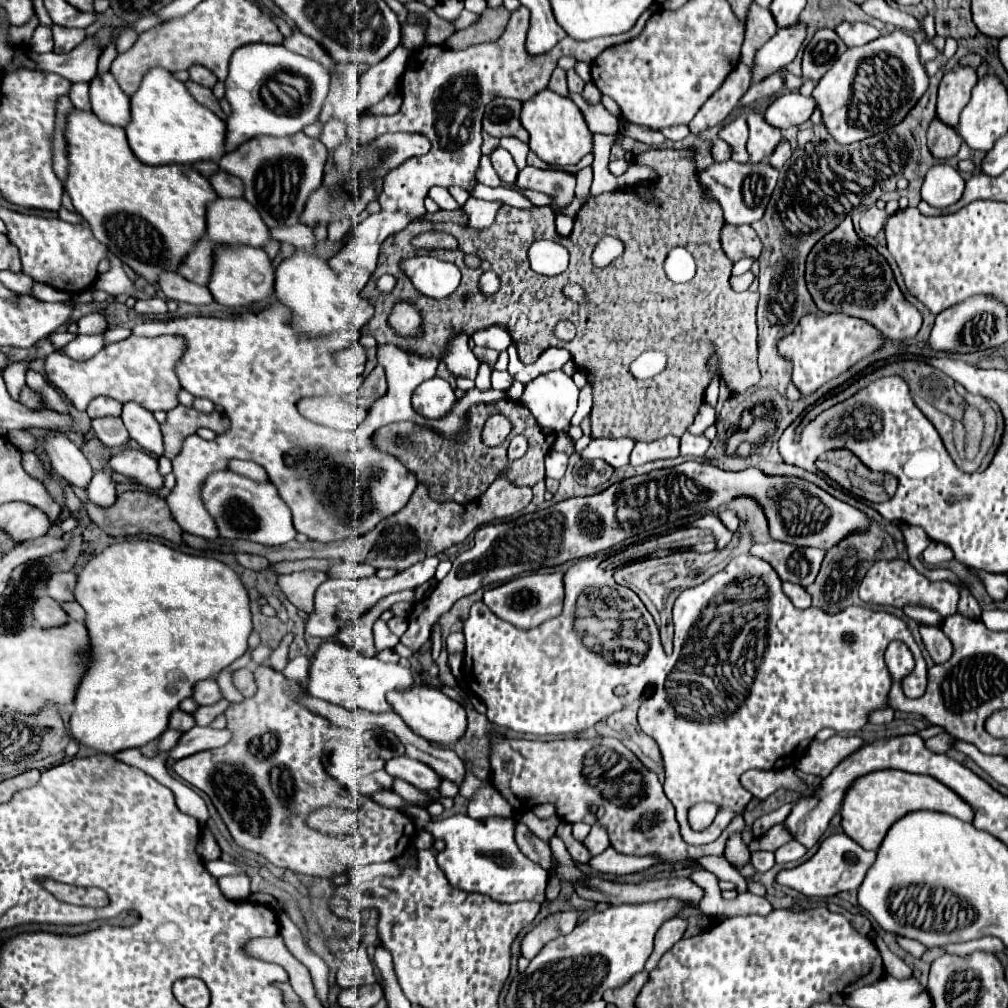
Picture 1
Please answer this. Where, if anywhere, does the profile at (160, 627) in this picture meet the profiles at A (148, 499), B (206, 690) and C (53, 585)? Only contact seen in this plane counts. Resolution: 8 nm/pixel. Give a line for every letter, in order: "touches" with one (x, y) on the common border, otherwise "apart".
A: touches (128, 537)
B: touches (198, 682)
C: touches (74, 587)

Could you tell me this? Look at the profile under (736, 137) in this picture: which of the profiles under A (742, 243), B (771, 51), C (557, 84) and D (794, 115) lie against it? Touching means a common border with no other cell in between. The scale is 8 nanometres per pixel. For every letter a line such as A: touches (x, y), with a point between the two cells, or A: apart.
A: apart
B: apart
C: apart
D: apart

